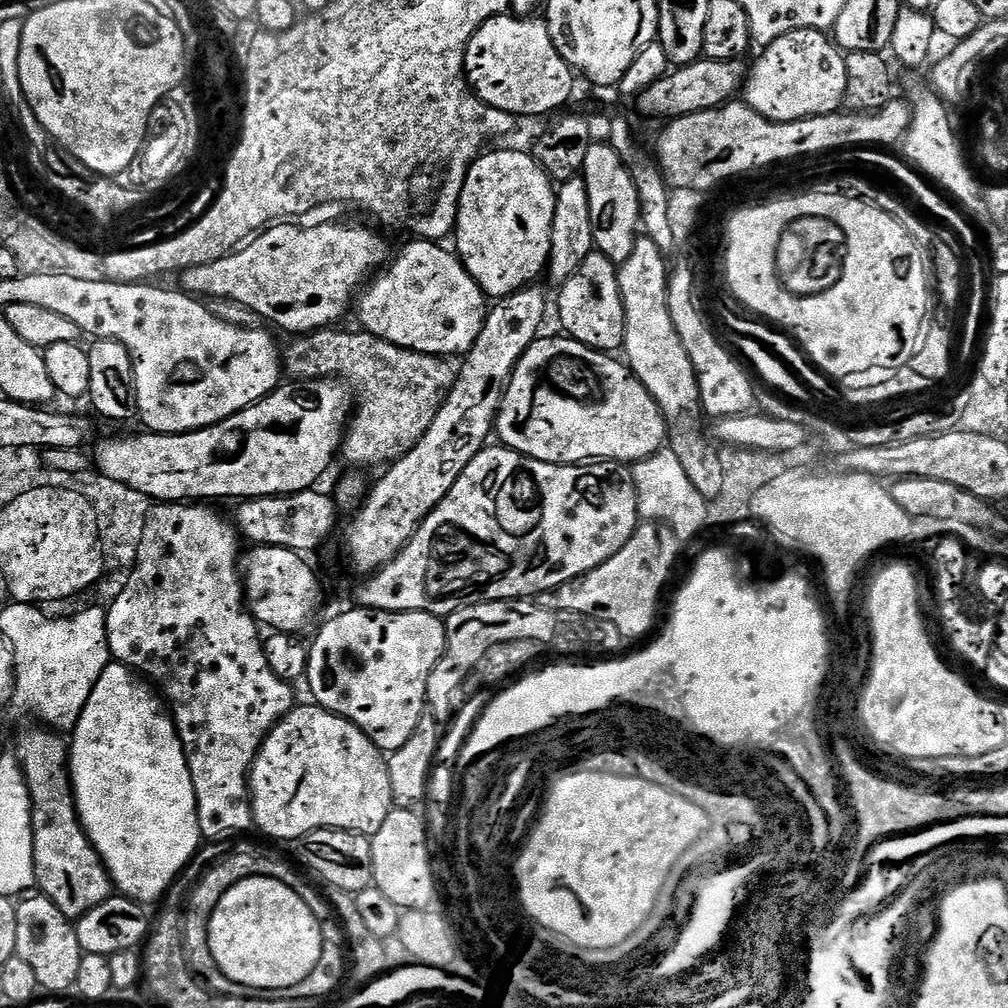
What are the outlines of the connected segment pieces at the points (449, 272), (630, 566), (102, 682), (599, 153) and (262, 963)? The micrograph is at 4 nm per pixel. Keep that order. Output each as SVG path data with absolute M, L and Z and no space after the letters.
M423 238L409 239L409 244L400 253L391 257L383 270L371 277L370 283L359 293L354 312L360 315L359 327L399 348L441 358L463 357L478 342L489 305L484 291L470 278L455 251L444 249L443 243Z
M656 522L641 523L626 546L602 562L602 566L558 586L552 592L538 594L534 602L542 606L542 610L573 612L610 622L618 626L620 633L629 641L636 640L646 635L656 620L656 603L676 564L680 547L681 541L671 528Z
M109 662L106 670L102 670L102 678L98 678L82 710L82 718L78 718L70 732L68 775L80 825L100 855L115 891L137 902L159 901L201 847L198 806L175 720L166 711L161 697L126 665Z
M593 142L589 152L586 154L586 162L582 173L586 182L586 194L590 202L590 218L592 219L592 238L595 251L601 252L606 258L610 258L612 263L619 266L630 258L631 251L634 250L635 242L638 237L638 229L641 227L640 200L638 190L631 180L631 176L618 154L614 152L607 142Z
M251 876L248 880L238 880L236 885L217 902L212 909L212 915L208 917L208 945L214 954L214 962L234 982L242 986L254 986L262 990L282 990L290 986L298 986L314 966L318 966L318 958L322 958L322 946L325 933L320 933L321 921L316 915L286 886L277 880L271 880L265 876Z

